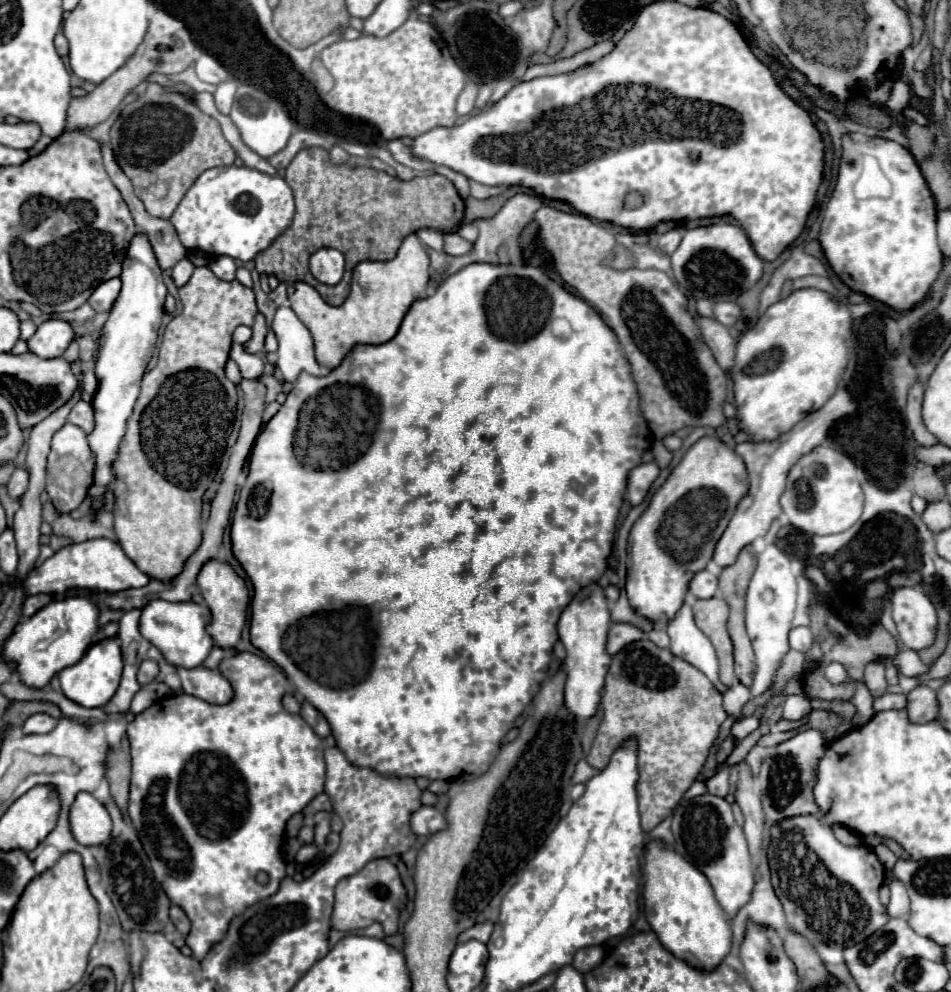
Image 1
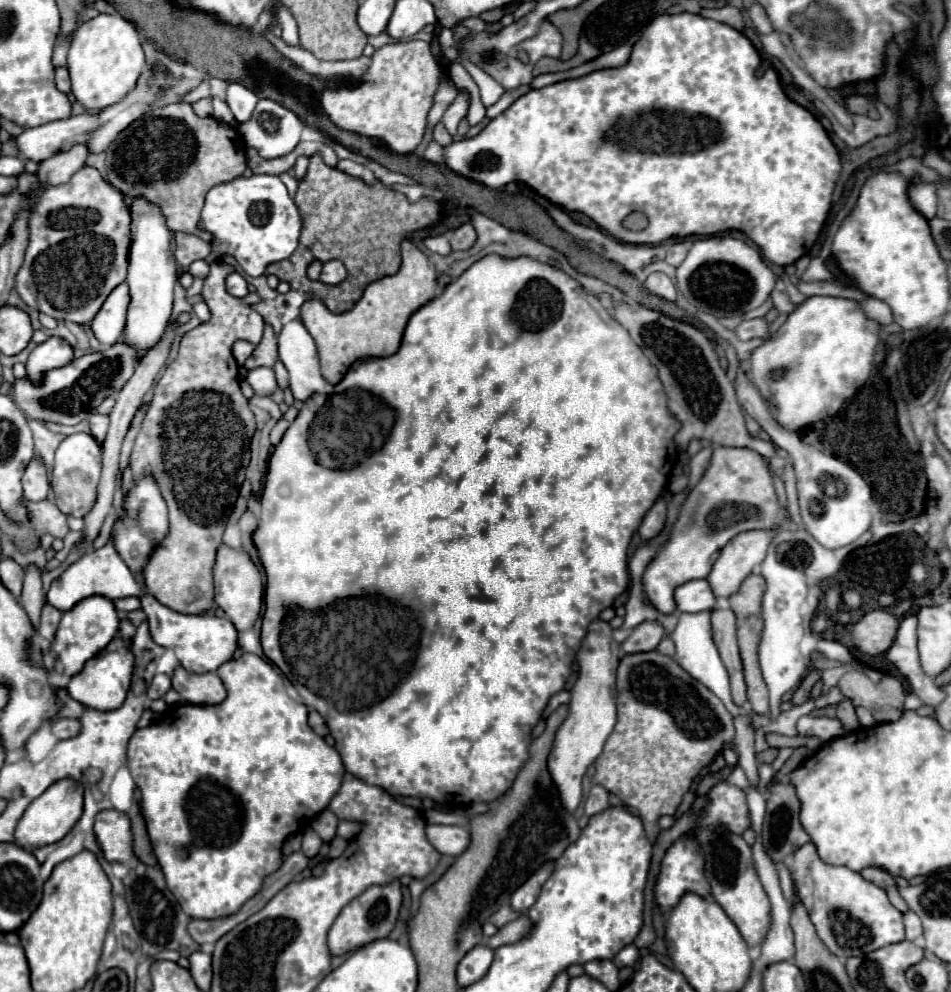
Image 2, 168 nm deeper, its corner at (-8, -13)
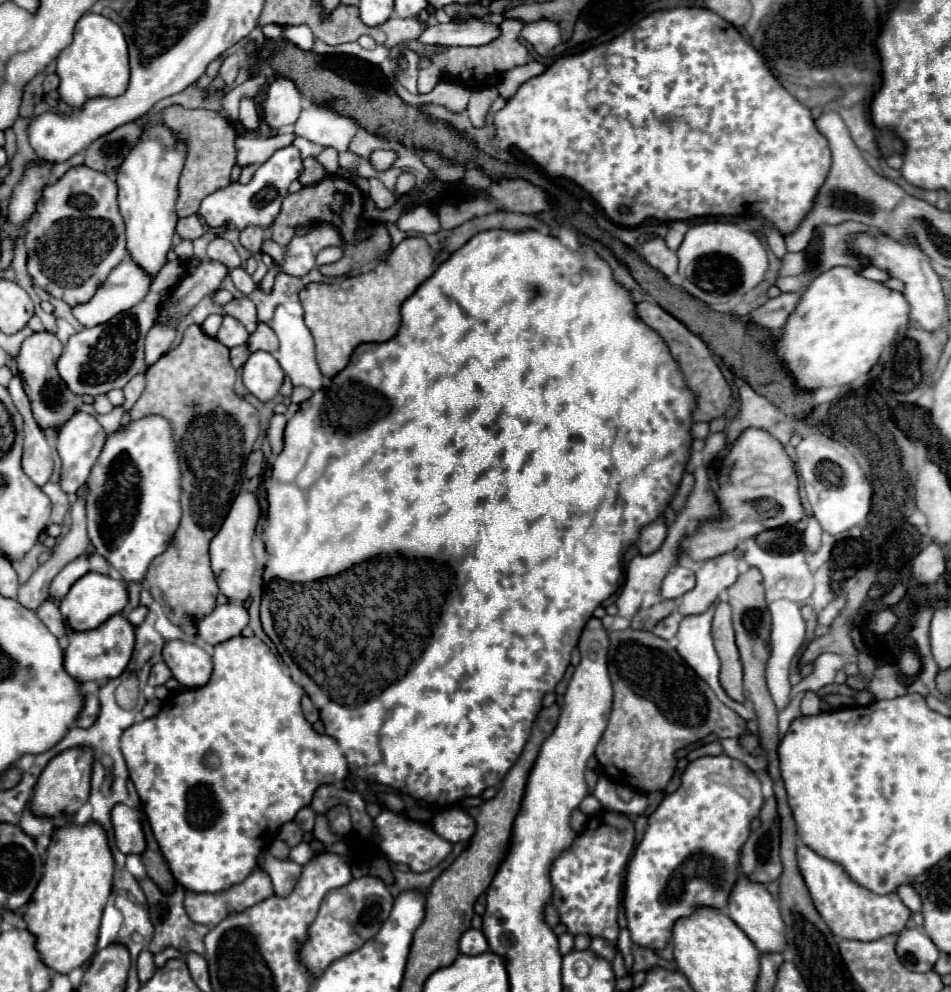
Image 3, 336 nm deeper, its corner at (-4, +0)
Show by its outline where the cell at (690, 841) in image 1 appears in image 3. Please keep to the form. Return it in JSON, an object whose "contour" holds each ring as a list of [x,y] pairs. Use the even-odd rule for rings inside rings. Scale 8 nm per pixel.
{"contour":[[[741,875],[735,885],[735,893],[731,893],[727,915],[737,923],[737,927],[745,931],[745,935],[755,943],[761,953],[783,953],[787,949],[785,923],[781,919],[777,903],[767,893],[767,889],[763,889],[763,885],[747,885],[747,879]]]}

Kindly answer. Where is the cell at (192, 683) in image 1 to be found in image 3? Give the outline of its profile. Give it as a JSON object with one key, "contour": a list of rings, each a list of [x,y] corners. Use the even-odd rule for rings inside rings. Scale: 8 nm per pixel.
{"contour":[[[167,641],[163,647],[163,659],[183,687],[203,687],[213,671],[207,651],[191,641]]]}

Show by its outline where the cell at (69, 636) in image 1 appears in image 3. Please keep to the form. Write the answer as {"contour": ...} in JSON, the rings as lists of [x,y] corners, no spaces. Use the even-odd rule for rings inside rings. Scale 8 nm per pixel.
{"contour":[[[89,571],[79,581],[73,583],[69,593],[61,599],[59,607],[61,607],[61,615],[65,617],[65,623],[67,623],[69,629],[73,629],[73,631],[87,631],[87,629],[99,627],[103,621],[107,621],[107,617],[111,617],[115,613],[121,613],[127,603],[129,603],[127,581],[113,579],[109,575]]]}

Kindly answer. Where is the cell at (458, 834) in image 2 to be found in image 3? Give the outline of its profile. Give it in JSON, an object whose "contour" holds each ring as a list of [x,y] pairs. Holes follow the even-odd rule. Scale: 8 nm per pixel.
{"contour":[[[459,807],[443,809],[433,817],[433,829],[447,841],[467,841],[475,833],[475,821]]]}

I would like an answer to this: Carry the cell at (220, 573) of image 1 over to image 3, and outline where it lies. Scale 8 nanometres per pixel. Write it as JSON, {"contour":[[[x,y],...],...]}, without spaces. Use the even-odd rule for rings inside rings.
{"contour":[[[243,491],[237,495],[237,499],[231,505],[231,511],[221,525],[219,533],[211,541],[211,567],[221,569],[217,575],[217,583],[221,593],[231,599],[231,601],[245,601],[251,593],[251,581],[255,573],[255,557],[253,557],[253,535],[255,535],[255,525],[261,515],[261,505],[255,493]]]}

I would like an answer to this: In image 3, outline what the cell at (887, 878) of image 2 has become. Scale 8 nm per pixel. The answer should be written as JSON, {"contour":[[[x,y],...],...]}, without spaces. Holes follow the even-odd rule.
{"contour":[[[901,885],[901,887],[897,889],[897,895],[901,897],[901,901],[903,901],[913,913],[919,913],[919,911],[921,911],[921,899],[919,899],[919,895],[913,891],[913,887]]]}

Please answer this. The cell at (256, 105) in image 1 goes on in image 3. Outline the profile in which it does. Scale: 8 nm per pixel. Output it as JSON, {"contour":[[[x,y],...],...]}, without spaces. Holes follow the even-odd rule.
{"contour":[[[275,75],[263,103],[265,123],[277,131],[283,127],[291,127],[301,113],[301,101],[303,93],[297,89],[293,79]]]}

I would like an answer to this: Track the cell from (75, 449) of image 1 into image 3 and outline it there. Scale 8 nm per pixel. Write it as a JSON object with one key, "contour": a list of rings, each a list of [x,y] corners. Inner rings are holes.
{"contour":[[[77,411],[61,429],[57,435],[57,453],[61,457],[61,487],[69,493],[75,495],[79,487],[83,487],[87,483],[91,465],[97,461],[101,449],[105,445],[105,431],[103,427],[97,423],[97,419],[89,413]]]}

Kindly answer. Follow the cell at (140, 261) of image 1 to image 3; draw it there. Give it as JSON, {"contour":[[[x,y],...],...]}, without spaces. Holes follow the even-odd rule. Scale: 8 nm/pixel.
{"contour":[[[163,123],[145,125],[139,141],[129,149],[121,167],[117,169],[115,181],[119,187],[119,209],[121,209],[121,215],[123,215],[125,225],[127,225],[127,249],[129,249],[131,259],[139,267],[143,267],[151,277],[155,277],[161,271],[161,267],[165,265],[165,255],[171,249],[175,223],[179,219],[175,213],[177,183],[179,183],[179,175],[181,175],[183,165],[185,165],[185,157],[187,157],[187,147],[185,147],[183,139],[177,139],[175,133],[167,125],[163,125]]]}

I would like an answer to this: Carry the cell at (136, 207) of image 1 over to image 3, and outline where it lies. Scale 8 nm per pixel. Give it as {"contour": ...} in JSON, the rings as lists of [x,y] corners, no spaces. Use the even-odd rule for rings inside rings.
{"contour":[[[189,215],[185,219],[177,221],[177,233],[181,239],[197,239],[205,231],[203,223],[199,221],[199,215]]]}

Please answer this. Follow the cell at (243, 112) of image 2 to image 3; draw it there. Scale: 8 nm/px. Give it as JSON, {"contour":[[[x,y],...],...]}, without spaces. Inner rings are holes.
{"contour":[[[243,99],[241,101],[241,111],[239,111],[239,123],[245,127],[247,133],[251,135],[259,135],[259,115],[255,109],[253,99]]]}

